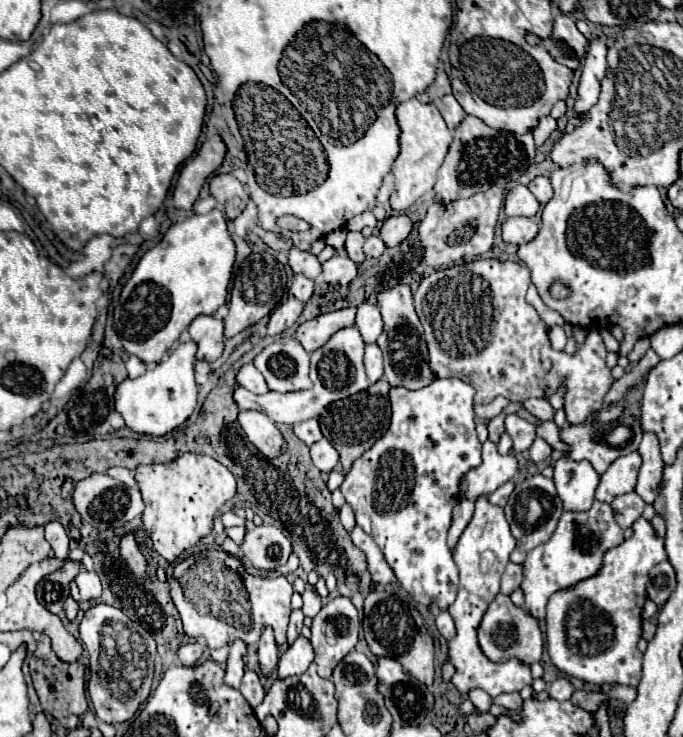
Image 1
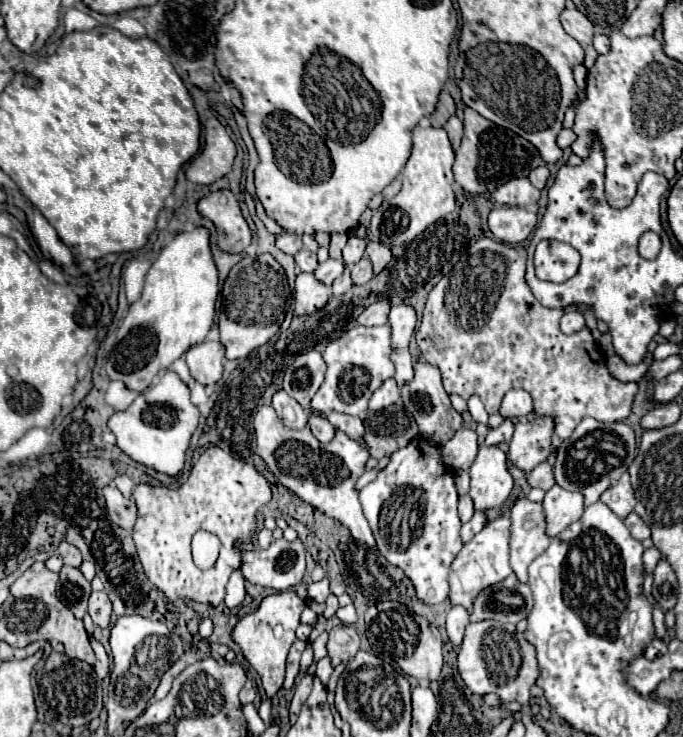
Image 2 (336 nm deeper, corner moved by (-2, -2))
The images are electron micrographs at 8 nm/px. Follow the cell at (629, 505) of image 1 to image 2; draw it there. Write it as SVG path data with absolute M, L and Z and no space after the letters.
M629 513L629 515L625 517L625 527L627 527L629 533L631 533L635 539L639 539L639 541L651 537L649 527L643 523L643 519L641 519L637 513Z

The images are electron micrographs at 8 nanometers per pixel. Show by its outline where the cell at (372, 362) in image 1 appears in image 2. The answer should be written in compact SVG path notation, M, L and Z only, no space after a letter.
M387 379L381 383L381 387L373 393L371 401L369 401L369 409L371 411L381 411L385 407L389 407L391 403L395 403L399 399L399 387L395 379Z

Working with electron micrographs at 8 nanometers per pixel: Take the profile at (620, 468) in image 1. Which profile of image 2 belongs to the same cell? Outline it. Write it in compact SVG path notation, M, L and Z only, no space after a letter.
M623 473L621 479L601 495L601 501L617 517L625 519L635 507L635 495L633 495L633 487L631 487L631 481L629 481L629 473Z

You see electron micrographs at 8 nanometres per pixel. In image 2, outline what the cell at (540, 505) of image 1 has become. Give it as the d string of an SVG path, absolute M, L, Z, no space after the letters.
M519 497L511 507L511 567L519 581L527 581L527 567L549 547L543 503Z

